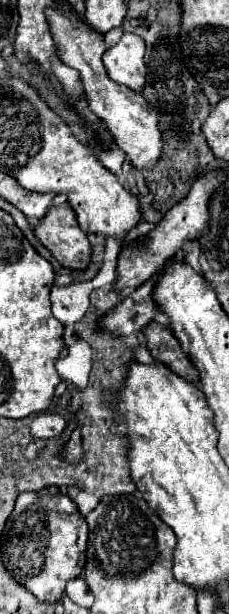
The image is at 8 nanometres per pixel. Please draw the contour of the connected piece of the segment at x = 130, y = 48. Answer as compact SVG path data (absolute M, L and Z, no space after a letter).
M124 33L120 41L106 49L104 57L106 73L112 81L130 87L132 91L142 91L146 85L146 65L144 65L144 43L134 33Z

